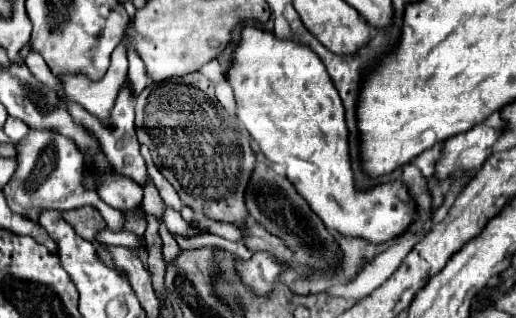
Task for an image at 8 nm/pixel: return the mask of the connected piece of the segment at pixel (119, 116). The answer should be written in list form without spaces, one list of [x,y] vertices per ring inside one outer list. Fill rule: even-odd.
[[[126,81],[126,89],[122,89],[122,93],[118,95],[118,105],[114,105],[114,129],[98,129],[98,125],[94,125],[94,117],[90,117],[88,113],[82,113],[78,105],[70,105],[70,109],[74,109],[74,113],[78,113],[78,117],[82,117],[82,121],[86,121],[90,129],[94,129],[94,133],[98,133],[98,139],[102,141],[102,149],[106,149],[106,157],[110,165],[114,165],[118,173],[126,173],[126,177],[132,177],[144,187],[148,173],[146,173],[146,163],[140,155],[140,145],[134,131],[134,99],[130,97],[130,83]]]

